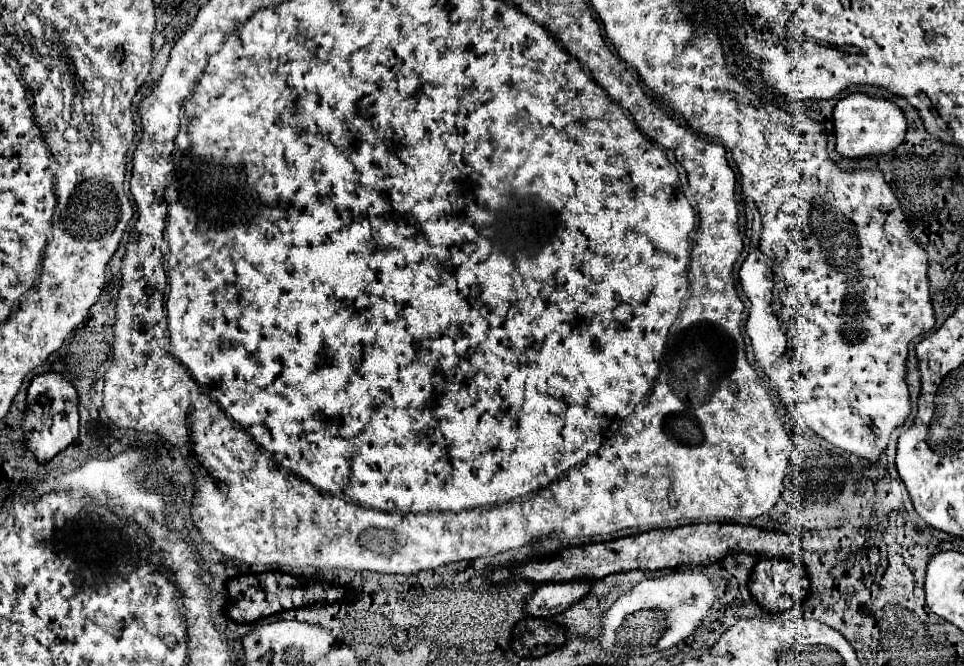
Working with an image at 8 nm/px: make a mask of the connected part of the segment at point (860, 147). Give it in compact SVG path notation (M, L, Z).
M849 94L841 98L833 110L835 134L837 134L837 152L843 158L863 158L881 152L895 150L907 132L907 120L903 110L887 98L873 98L867 94Z

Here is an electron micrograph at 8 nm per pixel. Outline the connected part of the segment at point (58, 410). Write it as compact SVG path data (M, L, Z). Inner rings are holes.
M45 372L35 376L27 394L23 426L27 432L27 448L35 452L39 462L51 460L69 444L73 444L79 436L79 394L73 382L65 380L59 372Z

